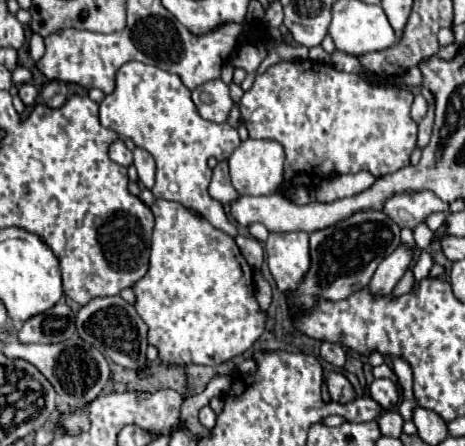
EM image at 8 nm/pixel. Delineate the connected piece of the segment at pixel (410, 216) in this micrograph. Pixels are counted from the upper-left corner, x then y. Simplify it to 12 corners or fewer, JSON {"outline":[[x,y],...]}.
{"outline":[[431,191],[397,193],[383,211],[413,229],[435,211],[447,211]]}

